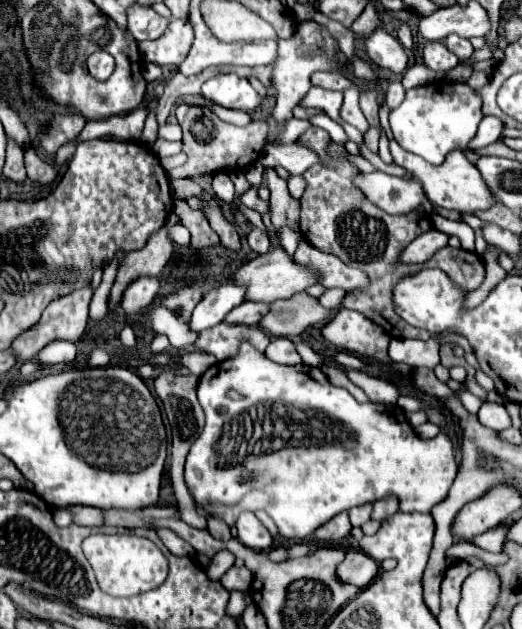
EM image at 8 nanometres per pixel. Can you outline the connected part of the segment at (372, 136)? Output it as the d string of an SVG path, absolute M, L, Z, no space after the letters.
M368 128L368 132L364 134L364 142L370 148L370 152L378 154L378 138L380 138L382 128Z

